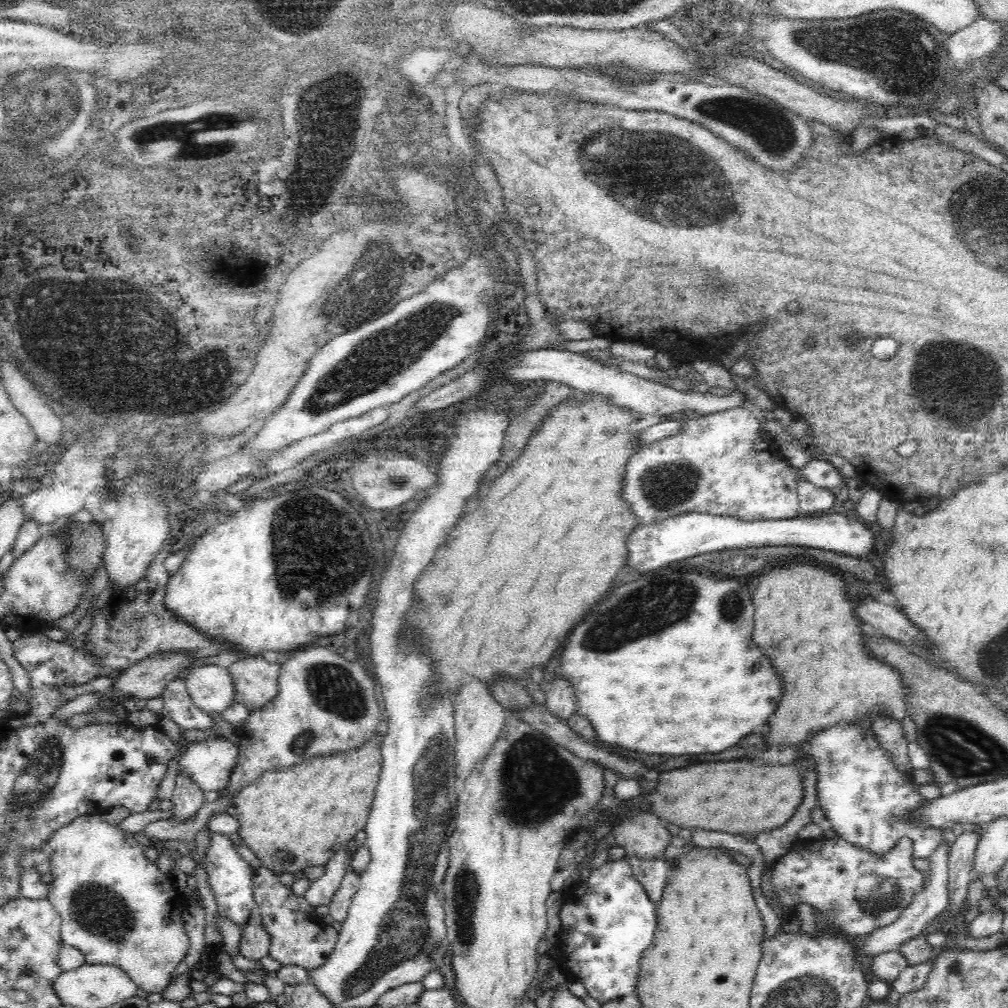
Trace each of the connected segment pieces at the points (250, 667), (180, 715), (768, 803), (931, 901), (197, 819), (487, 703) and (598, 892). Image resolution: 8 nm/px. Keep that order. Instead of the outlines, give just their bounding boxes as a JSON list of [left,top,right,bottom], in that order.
[[228,657,280,712],[163,679,219,734],[594,760,802,839],[860,836,950,958],[144,798,229,842],[453,677,508,786],[558,857,657,1005]]

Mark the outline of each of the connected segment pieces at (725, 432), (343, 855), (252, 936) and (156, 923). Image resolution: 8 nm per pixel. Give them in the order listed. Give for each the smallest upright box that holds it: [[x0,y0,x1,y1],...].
[[622,407,845,526],[303,847,353,907],[239,912,270,960],[44,815,188,993]]

